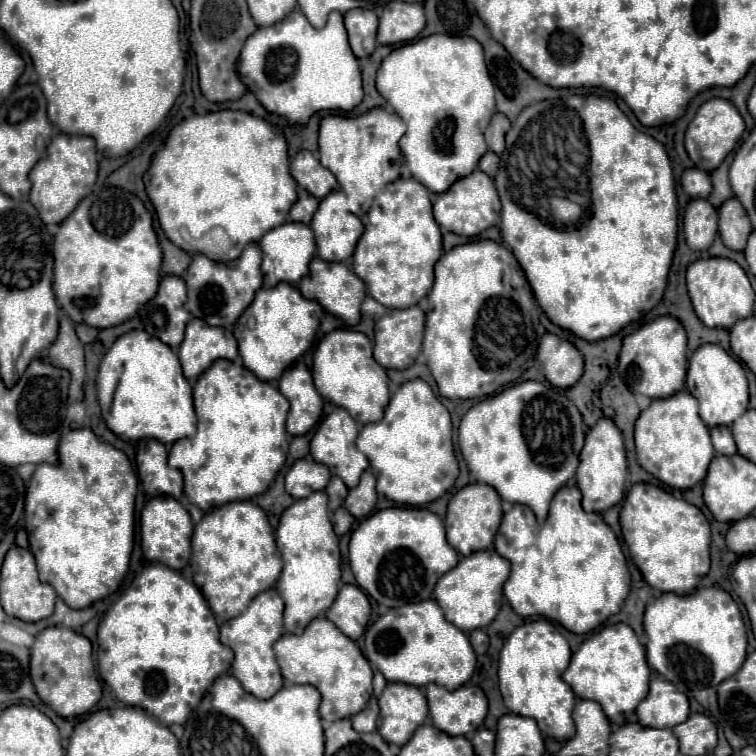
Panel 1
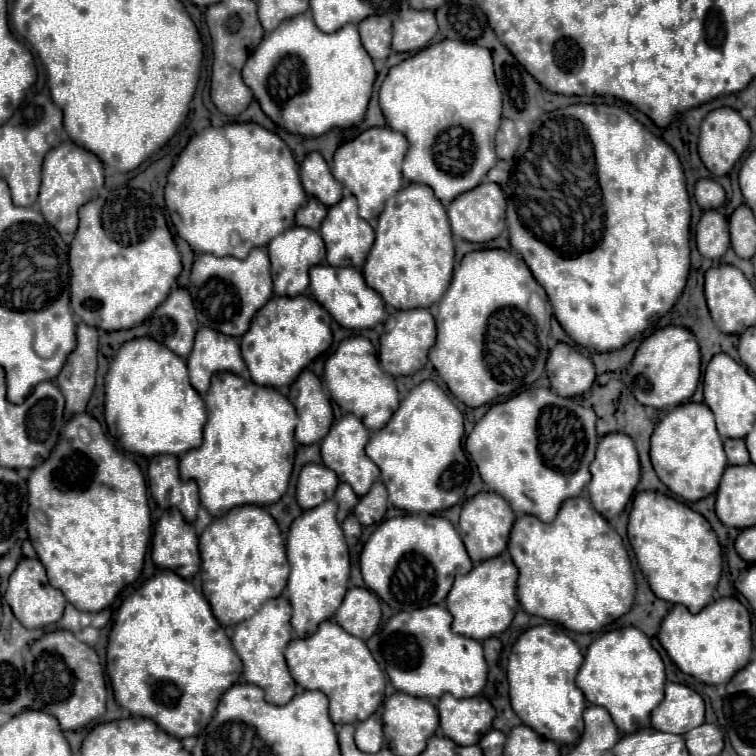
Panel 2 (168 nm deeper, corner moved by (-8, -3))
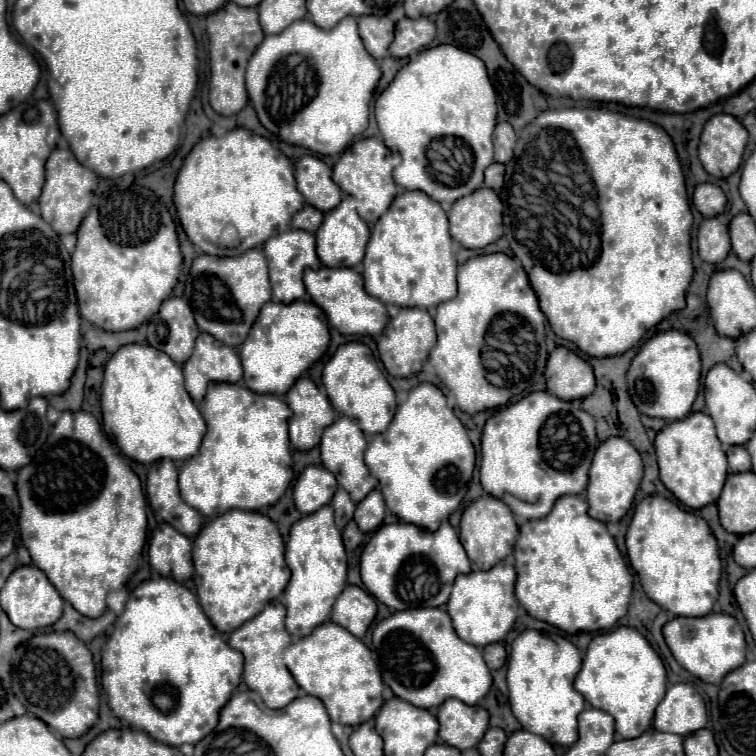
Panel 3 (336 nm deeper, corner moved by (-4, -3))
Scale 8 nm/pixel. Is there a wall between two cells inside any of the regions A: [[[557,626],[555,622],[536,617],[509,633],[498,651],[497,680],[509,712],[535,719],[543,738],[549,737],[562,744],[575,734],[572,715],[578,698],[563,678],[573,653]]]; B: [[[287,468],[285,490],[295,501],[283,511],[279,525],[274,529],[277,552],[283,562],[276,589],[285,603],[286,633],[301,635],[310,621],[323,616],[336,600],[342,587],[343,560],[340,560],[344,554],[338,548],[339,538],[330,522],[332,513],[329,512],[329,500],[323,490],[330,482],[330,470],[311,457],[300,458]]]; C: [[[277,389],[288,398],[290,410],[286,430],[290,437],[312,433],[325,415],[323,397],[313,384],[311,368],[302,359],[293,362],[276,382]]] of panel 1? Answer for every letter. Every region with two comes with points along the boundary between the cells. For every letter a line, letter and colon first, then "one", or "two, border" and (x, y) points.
A: one
B: two, border (322, 490), (312, 491), (303, 498), (295, 500)
C: one

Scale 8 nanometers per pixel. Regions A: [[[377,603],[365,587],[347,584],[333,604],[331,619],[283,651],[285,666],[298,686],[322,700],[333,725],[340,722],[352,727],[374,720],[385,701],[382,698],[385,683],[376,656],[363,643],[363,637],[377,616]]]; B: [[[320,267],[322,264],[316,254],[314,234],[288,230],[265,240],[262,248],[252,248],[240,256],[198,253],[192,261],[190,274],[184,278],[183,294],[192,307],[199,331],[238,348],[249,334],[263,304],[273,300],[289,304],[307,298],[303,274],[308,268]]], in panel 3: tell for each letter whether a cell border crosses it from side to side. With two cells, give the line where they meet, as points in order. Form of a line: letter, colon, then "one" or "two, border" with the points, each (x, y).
A: two, border (330, 621), (337, 623), (362, 639)
B: two, border (262, 248), (266, 258), (268, 279), (274, 299)

